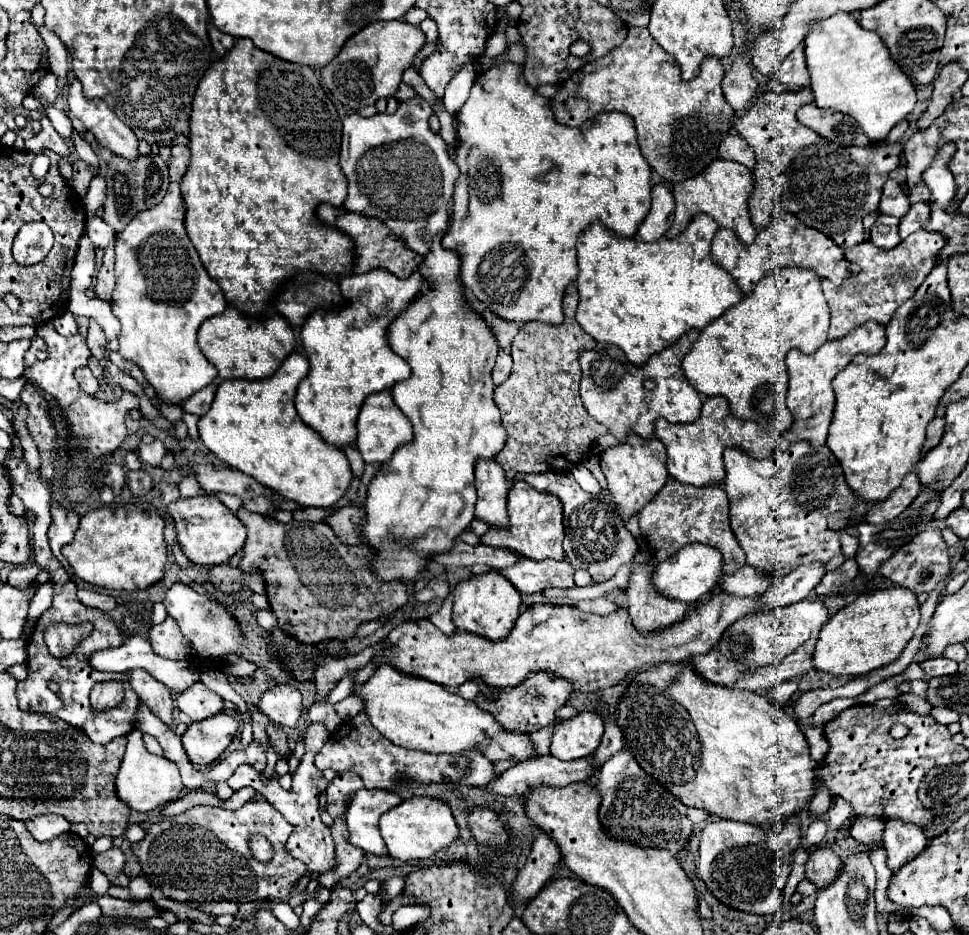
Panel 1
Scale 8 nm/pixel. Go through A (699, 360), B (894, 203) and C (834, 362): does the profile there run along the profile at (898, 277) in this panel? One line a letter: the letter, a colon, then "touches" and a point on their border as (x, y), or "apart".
A: touches (829, 307)
B: apart
C: touches (858, 326)

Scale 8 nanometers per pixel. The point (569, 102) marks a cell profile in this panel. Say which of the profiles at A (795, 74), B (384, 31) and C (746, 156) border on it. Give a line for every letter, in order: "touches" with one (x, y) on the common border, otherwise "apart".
A: apart
B: apart
C: touches (721, 141)

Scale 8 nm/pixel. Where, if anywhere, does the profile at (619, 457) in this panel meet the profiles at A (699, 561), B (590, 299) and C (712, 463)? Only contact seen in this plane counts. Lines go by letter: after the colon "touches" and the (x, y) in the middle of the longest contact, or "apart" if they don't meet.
A: apart
B: apart
C: touches (666, 454)

